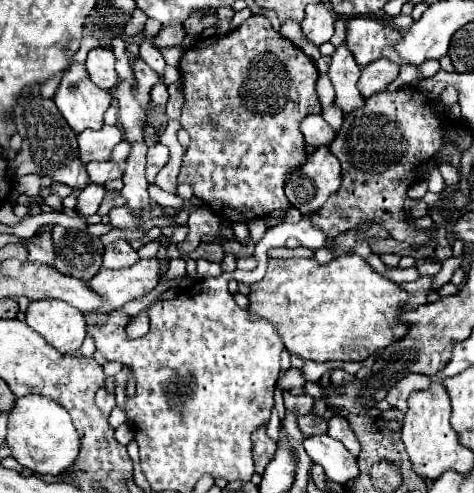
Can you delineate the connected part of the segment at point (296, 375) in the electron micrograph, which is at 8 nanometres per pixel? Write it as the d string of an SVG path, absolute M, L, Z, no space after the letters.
M290 368L287 371L280 371L277 380L277 386L282 390L291 390L293 388L303 387L306 383L301 371L296 368Z

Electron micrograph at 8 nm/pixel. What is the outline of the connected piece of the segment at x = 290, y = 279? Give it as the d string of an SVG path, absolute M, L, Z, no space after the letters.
M357 253L337 257L325 265L315 259L269 259L267 275L251 285L251 307L249 311L257 317L271 321L287 351L311 359L311 361L363 361L375 351L389 347L395 341L401 341L411 325L401 321L399 315L407 303L407 293L397 283L379 275L367 259Z

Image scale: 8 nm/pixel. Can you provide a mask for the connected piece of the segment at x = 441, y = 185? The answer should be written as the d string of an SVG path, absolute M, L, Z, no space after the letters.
M432 170L428 174L427 184L428 190L433 193L440 194L445 189L445 183L439 170Z

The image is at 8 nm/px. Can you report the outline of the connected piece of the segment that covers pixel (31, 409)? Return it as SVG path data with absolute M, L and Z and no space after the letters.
M25 395L15 401L13 411L9 413L7 443L13 451L13 457L23 467L39 475L63 473L67 467L75 463L79 453L79 435L71 423L69 413L63 405L41 395Z

